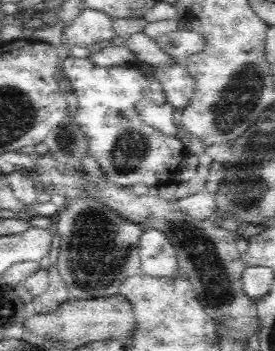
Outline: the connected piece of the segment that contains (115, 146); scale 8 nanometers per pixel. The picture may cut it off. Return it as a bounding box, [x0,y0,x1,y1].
[60,58,187,186]

